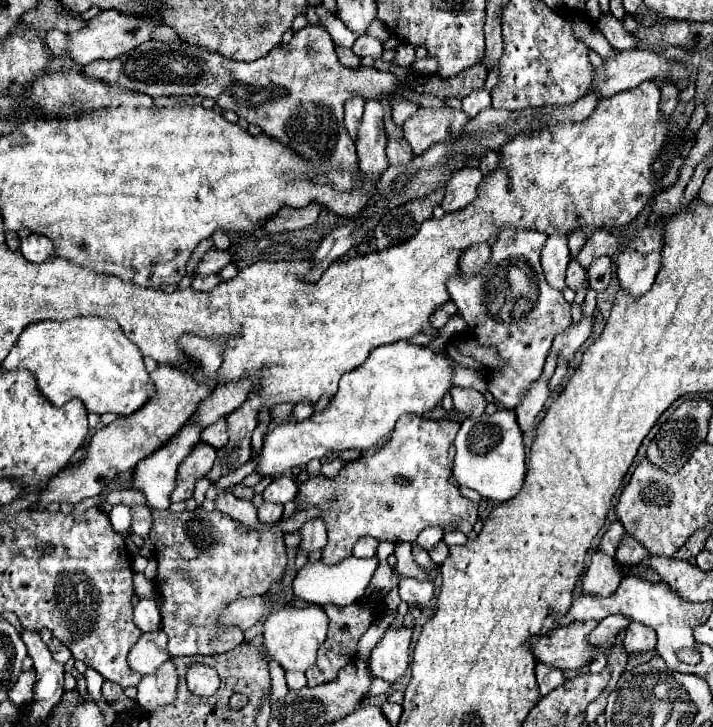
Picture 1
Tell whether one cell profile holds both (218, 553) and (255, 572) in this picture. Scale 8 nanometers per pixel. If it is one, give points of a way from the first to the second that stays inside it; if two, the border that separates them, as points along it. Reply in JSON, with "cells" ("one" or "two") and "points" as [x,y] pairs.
{"cells":"one","points":[[258,567]]}

